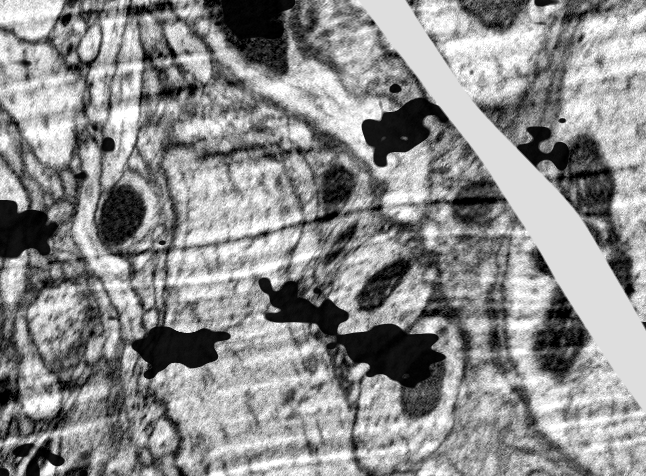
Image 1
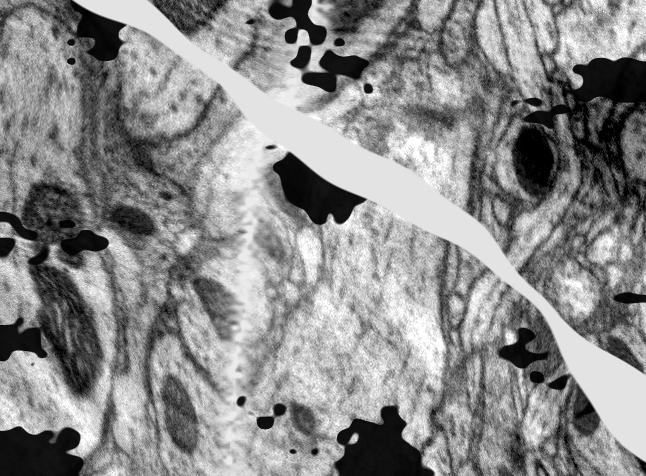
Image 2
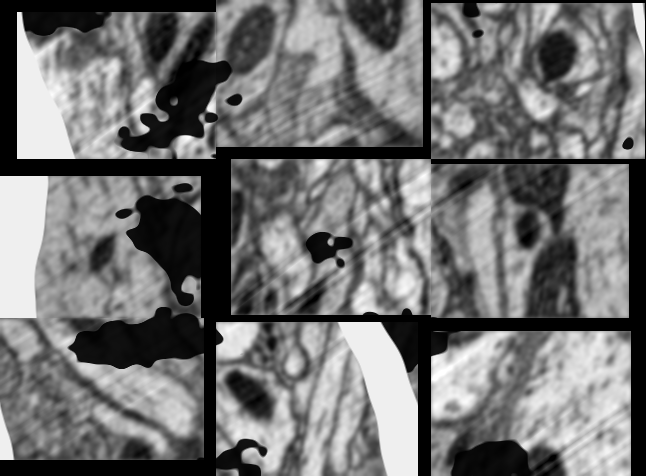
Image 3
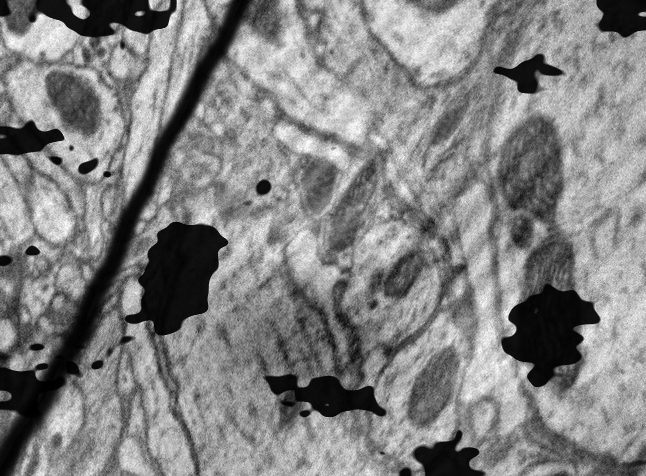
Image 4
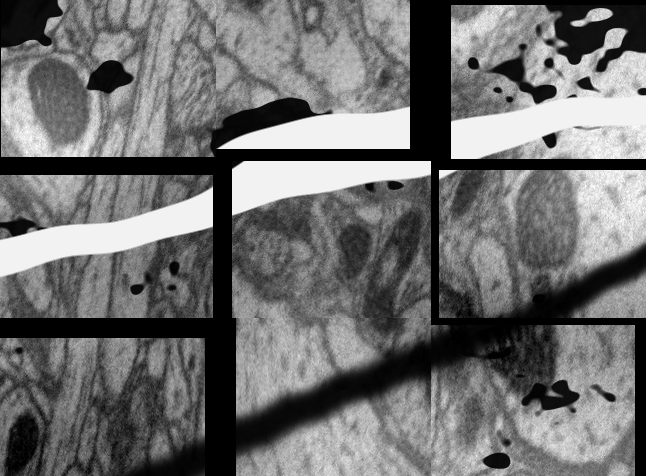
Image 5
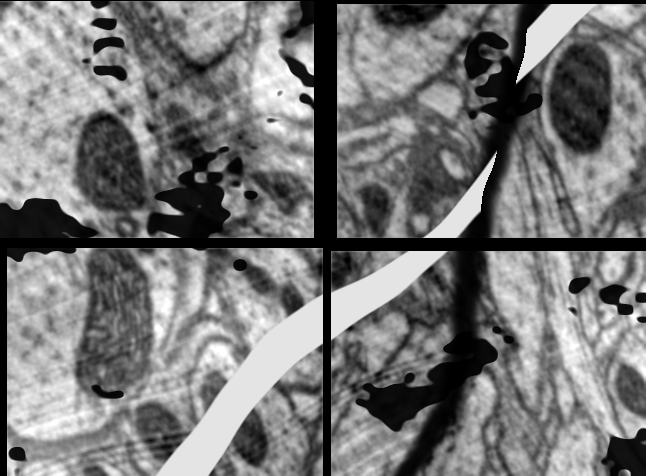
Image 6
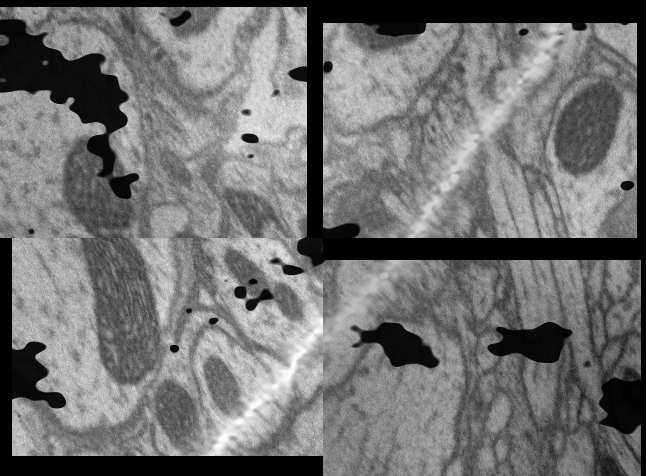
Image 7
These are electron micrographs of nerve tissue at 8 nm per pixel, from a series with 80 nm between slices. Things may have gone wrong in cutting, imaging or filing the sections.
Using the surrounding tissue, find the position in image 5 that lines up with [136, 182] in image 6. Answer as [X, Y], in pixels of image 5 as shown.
[517, 238]

